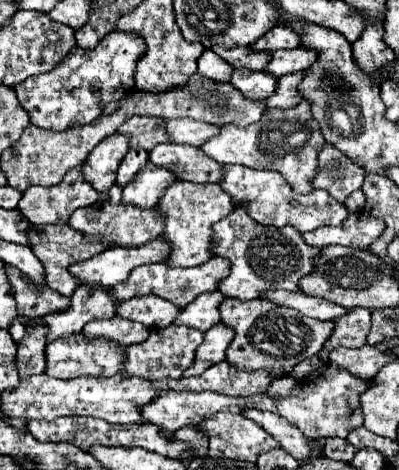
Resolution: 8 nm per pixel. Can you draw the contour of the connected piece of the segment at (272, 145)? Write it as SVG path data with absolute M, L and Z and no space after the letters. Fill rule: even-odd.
M303 100L289 110L265 112L261 122L247 128L225 124L219 128L219 134L211 136L199 148L219 164L241 164L247 168L277 170L285 176L287 182L295 184L297 192L309 192L313 190L309 180L315 176L317 170L315 154L317 150L321 150L321 142L325 142L325 138L317 122L313 122L313 116L309 114L309 104Z

